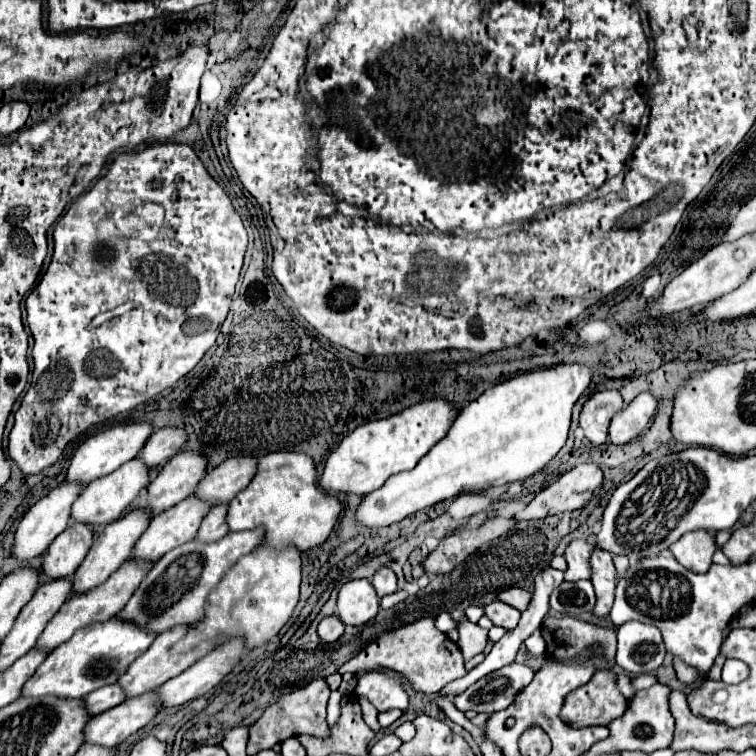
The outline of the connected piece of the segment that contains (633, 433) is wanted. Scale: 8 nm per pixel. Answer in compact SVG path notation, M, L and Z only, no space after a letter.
M642 393L620 413L616 413L616 417L610 423L610 441L616 445L624 445L638 437L650 423L656 411L656 401L658 399L652 393Z

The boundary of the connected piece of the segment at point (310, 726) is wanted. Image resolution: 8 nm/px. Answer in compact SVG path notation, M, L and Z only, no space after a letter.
M314 679L306 687L284 695L280 701L272 703L264 715L250 727L248 733L248 747L246 753L254 755L262 749L272 749L276 743L286 741L288 737L298 737L302 733L314 737L328 737L328 723L326 723L326 705L328 705L330 689L324 679Z

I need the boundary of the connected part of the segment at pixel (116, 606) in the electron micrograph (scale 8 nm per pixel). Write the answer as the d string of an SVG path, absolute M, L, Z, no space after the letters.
M124 561L124 565L120 565L120 569L116 573L112 573L112 577L108 577L108 581L104 581L104 585L98 585L96 589L90 589L88 593L80 593L78 597L70 597L60 611L50 619L50 623L46 625L44 633L40 635L36 647L38 649L46 649L46 651L54 651L60 643L68 641L72 637L74 631L78 631L84 625L90 625L92 621L106 621L108 617L118 615L124 605L128 603L128 599L132 597L136 585L140 585L140 581L146 577L146 573L152 569L152 561Z

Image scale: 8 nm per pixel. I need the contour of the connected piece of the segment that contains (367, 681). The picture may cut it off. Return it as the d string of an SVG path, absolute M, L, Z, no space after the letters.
M370 671L370 673L360 675L354 693L368 697L368 701L378 711L388 711L394 707L406 711L408 707L408 695L400 677L396 675L390 677L382 671Z

